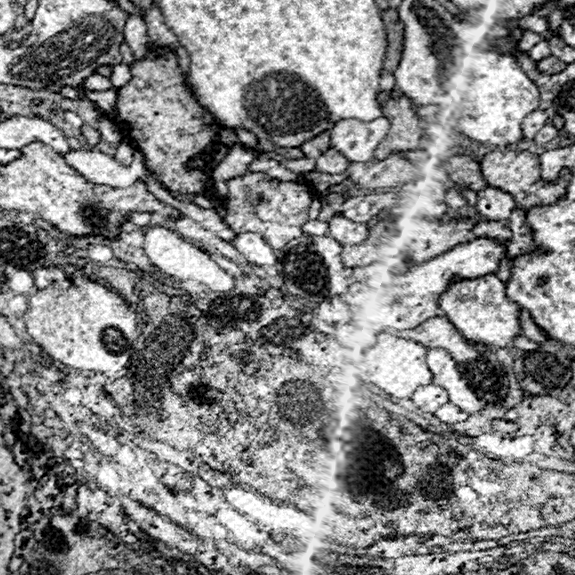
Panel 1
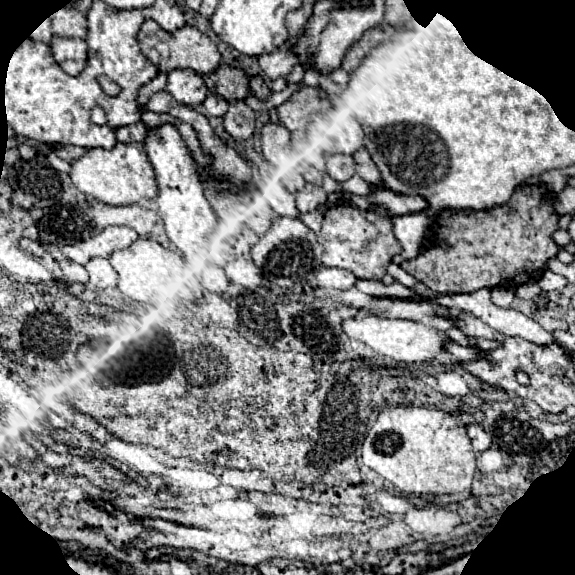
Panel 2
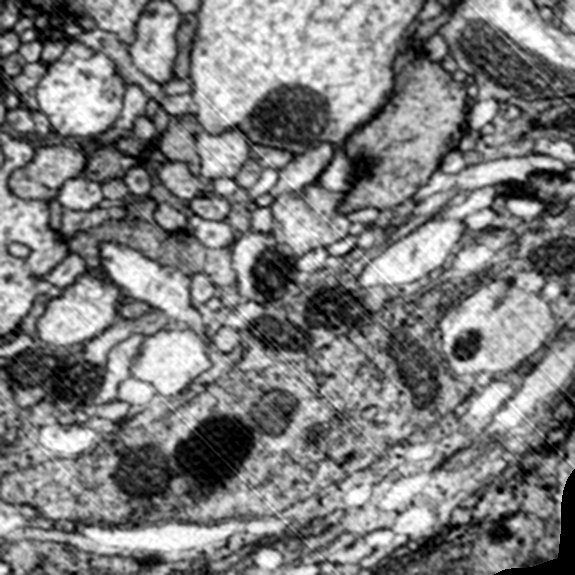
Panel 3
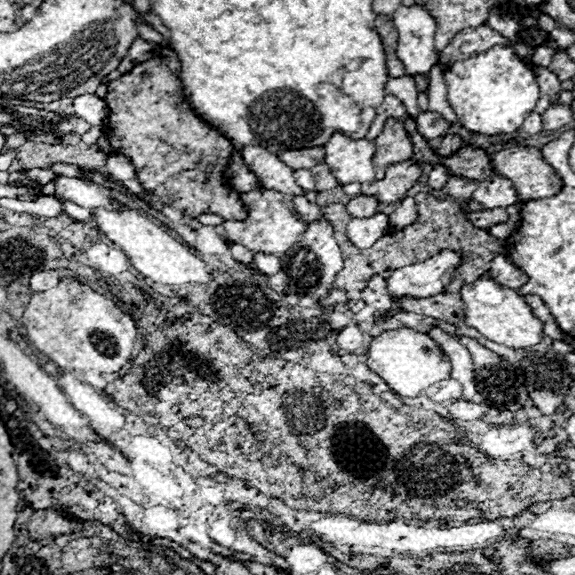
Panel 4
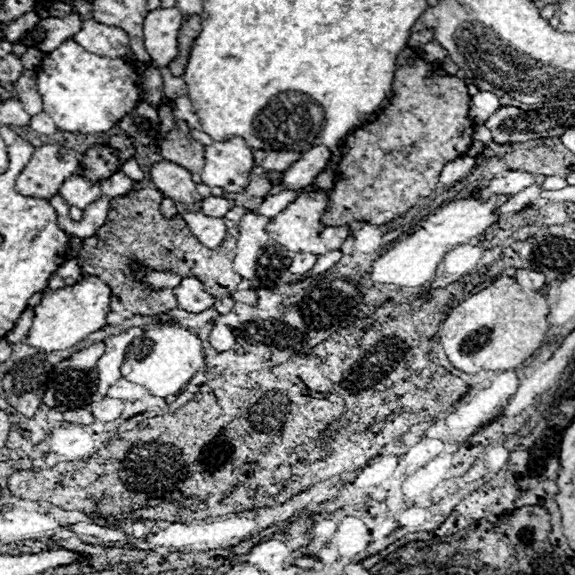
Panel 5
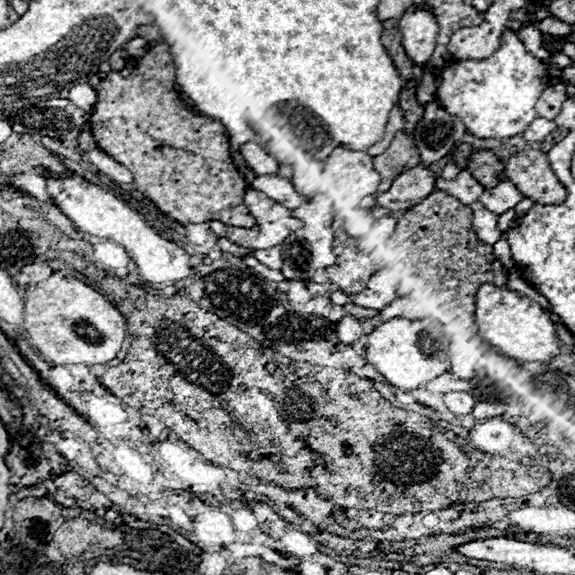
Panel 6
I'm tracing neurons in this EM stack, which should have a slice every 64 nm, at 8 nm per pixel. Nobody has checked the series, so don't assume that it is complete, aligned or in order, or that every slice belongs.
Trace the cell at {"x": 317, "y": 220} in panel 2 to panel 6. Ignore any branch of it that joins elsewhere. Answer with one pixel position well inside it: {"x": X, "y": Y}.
{"x": 274, "y": 188}

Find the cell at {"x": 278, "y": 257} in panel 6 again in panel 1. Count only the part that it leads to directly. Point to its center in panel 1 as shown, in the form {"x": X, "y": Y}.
{"x": 257, "y": 252}

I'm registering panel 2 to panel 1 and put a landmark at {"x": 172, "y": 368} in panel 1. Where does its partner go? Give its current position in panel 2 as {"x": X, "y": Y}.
{"x": 323, "y": 424}

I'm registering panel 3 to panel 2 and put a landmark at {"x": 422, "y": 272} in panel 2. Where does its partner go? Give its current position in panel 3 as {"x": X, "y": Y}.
{"x": 377, "y": 196}

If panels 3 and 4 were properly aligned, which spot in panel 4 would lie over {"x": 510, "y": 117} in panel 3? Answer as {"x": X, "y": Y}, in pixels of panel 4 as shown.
{"x": 64, "y": 117}

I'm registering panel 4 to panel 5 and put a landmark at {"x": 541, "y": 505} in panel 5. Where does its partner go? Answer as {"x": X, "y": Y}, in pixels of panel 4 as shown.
{"x": 33, "y": 505}

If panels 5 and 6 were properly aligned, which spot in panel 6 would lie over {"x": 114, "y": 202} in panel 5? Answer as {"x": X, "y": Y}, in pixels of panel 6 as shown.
{"x": 467, "y": 208}

